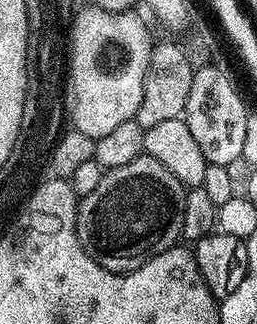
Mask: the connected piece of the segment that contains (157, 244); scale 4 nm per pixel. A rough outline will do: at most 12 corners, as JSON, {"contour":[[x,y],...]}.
{"contour":[[142,155],[79,198],[76,234],[112,273],[181,240],[186,186]]}

